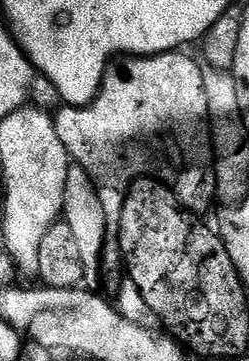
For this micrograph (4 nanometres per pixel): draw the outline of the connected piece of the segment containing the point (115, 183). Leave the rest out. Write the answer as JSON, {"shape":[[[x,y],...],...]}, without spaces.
{"shape":[[[187,52],[120,57],[108,65],[99,94],[90,104],[64,105],[54,111],[57,136],[61,144],[65,144],[68,159],[74,165],[85,168],[99,190],[108,235],[119,233],[125,184],[140,176],[154,176],[164,182],[179,199],[180,206],[196,216],[203,216],[211,205],[216,205],[219,177],[215,175],[217,159],[213,145],[213,120],[209,116],[209,104],[205,101],[204,67],[196,62]]]}

